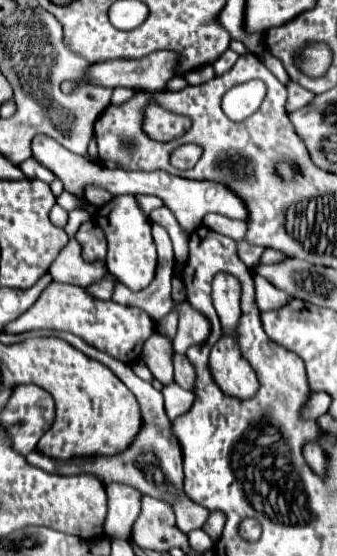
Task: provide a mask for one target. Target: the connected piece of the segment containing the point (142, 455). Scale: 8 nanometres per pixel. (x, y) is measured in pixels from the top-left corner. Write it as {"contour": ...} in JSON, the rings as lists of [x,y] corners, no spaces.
{"contour":[[[135,438],[133,444],[129,446],[129,450],[125,452],[119,452],[119,454],[113,454],[113,456],[83,456],[83,458],[69,458],[67,462],[65,460],[57,460],[57,458],[39,458],[41,454],[37,450],[31,452],[31,458],[29,462],[35,462],[35,466],[41,466],[43,470],[47,472],[53,472],[53,474],[79,474],[79,472],[91,472],[91,474],[97,474],[97,478],[101,478],[103,484],[107,482],[129,482],[129,486],[137,486],[137,490],[145,492],[147,496],[153,496],[153,498],[169,498],[169,502],[173,502],[173,508],[175,508],[175,518],[177,518],[177,527],[181,532],[191,532],[195,528],[201,528],[209,516],[209,512],[203,508],[203,506],[197,506],[195,502],[191,502],[185,492],[181,490],[183,486],[183,450],[181,450],[181,444],[177,438]]]}

